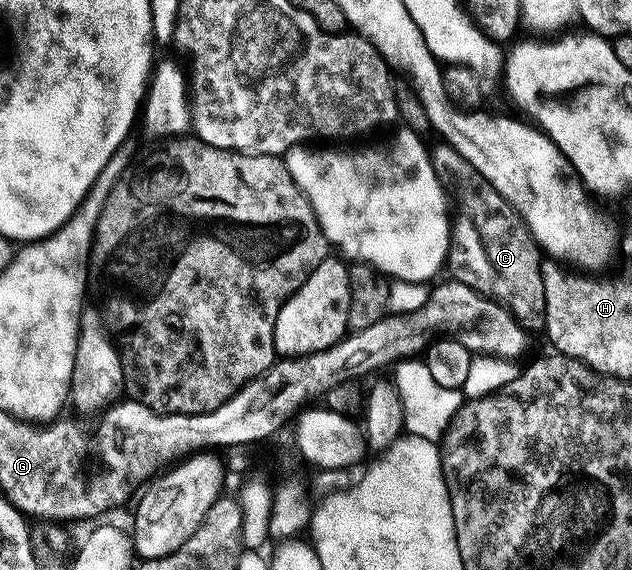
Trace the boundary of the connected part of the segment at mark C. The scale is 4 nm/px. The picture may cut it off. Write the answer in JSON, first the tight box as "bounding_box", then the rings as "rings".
{"bounding_box":[430,143,547,330],"rings":[[[439,143],[430,154],[436,173],[451,173],[455,193],[459,196],[459,206],[453,209],[454,280],[498,301],[524,329],[542,330],[547,320],[544,254],[527,229],[527,221],[451,145]]]}

